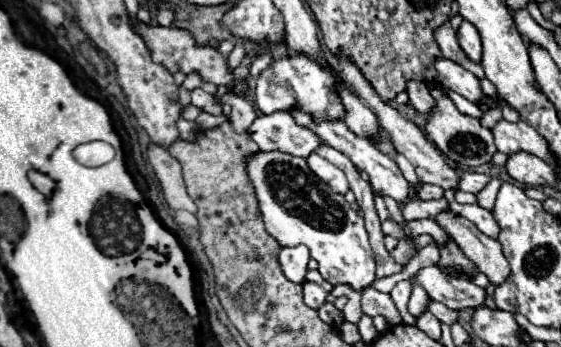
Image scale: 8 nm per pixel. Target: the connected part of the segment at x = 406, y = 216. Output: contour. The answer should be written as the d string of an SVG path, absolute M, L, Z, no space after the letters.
M417 198L417 200L407 202L401 210L403 210L403 220L409 222L409 220L417 220L417 218L435 218L437 212L449 210L449 204L445 198L429 200L429 202L423 202Z

